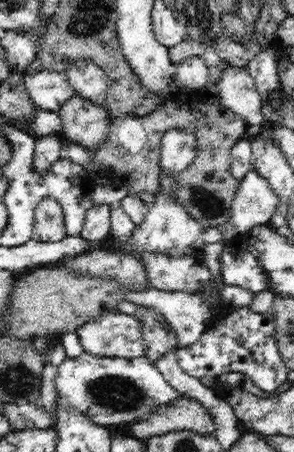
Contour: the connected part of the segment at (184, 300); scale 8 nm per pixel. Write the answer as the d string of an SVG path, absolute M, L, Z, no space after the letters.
M158 288L149 289L142 292L126 291L122 298L124 301L134 302L142 307L150 307L162 313L166 317L166 321L170 323L170 327L177 332L178 347L184 348L194 344L198 337L206 329L206 324L214 317L212 305L208 301L202 299L200 293L186 293L184 291L163 291Z

